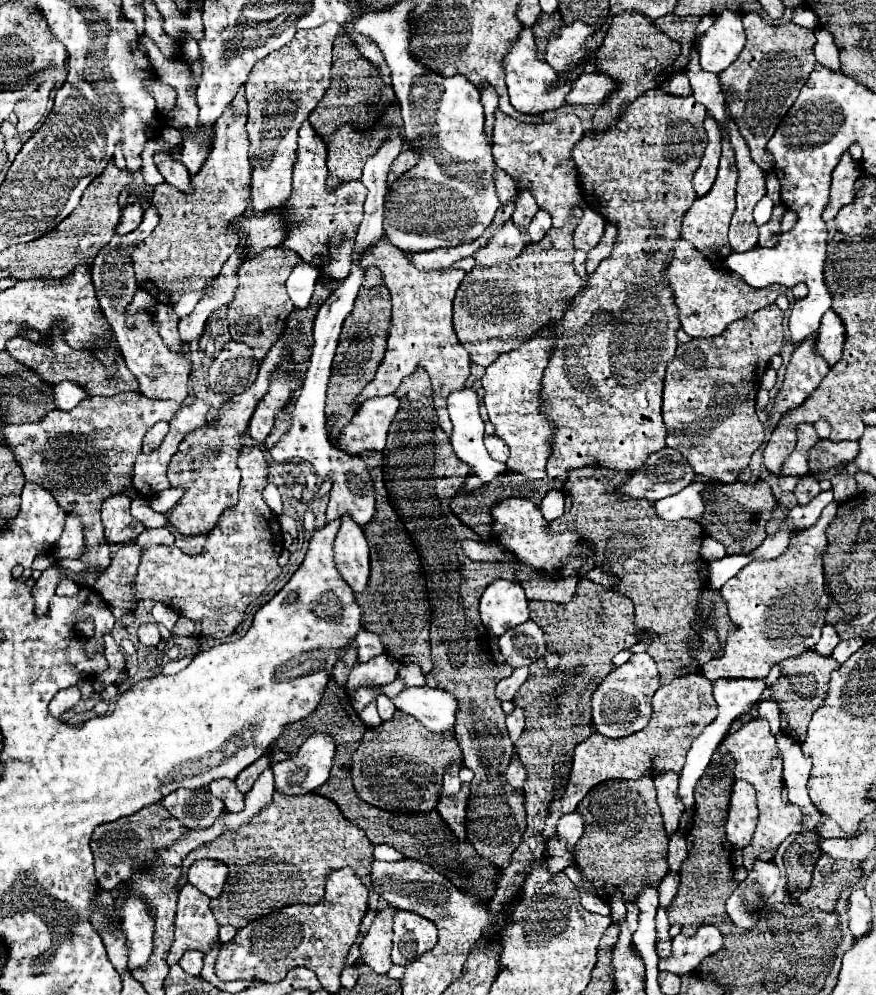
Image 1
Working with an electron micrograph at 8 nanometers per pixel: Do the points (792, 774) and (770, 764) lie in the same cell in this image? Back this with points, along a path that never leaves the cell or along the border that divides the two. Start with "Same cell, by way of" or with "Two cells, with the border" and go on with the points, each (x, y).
Two cells, with the border (776, 735), (777, 748), (779, 748), (779, 758), (781, 759), (783, 767), (783, 783)

